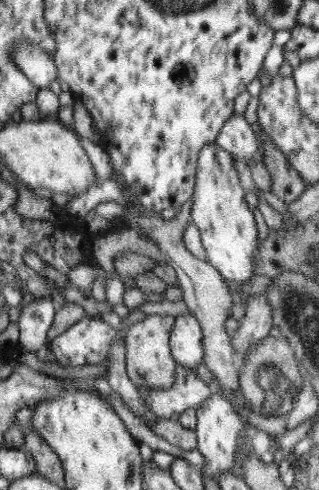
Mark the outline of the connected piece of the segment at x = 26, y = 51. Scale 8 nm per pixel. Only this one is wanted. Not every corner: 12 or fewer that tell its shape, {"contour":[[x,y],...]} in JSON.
{"contour":[[20,47],[22,74],[40,89],[58,78],[55,64],[36,47]]}

